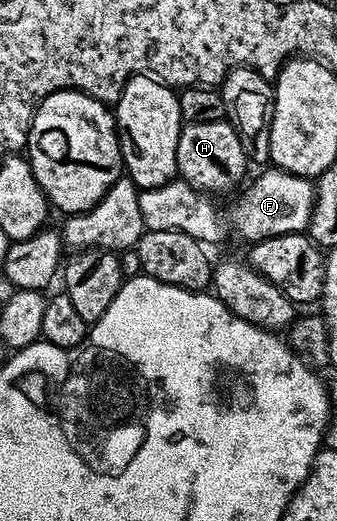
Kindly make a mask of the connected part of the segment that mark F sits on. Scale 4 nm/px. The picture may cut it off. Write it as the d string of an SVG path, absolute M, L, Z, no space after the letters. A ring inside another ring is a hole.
M269 166L268 171L264 171L245 191L244 196L237 201L232 209L232 227L241 235L248 239L249 244L260 242L262 239L269 239L275 235L298 235L308 230L308 222L312 216L312 210L316 204L316 188L313 180L304 179L301 175L286 173L279 167Z

